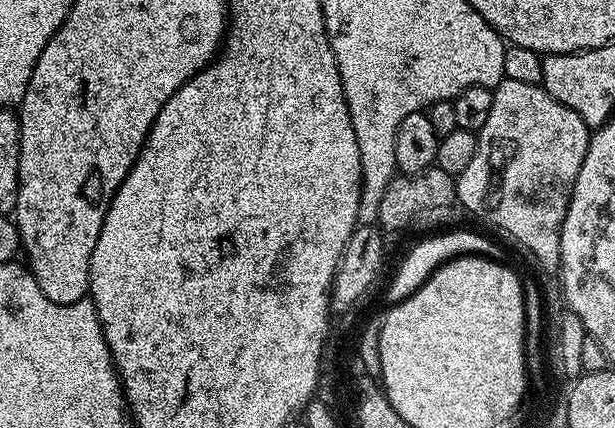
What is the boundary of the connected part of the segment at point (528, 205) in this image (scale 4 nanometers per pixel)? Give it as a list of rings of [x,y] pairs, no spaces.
[[[504,77],[494,87],[493,109],[485,120],[485,128],[477,131],[477,152],[465,168],[457,175],[455,197],[458,205],[463,205],[471,214],[492,222],[499,230],[504,230],[511,238],[516,238],[543,266],[558,267],[561,252],[561,228],[577,172],[585,160],[585,152],[591,143],[592,131],[573,112],[565,108],[542,85],[522,82],[519,78]]]

